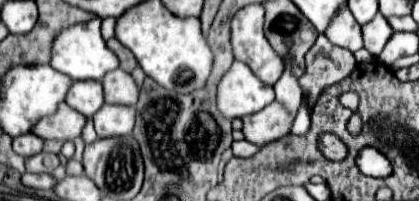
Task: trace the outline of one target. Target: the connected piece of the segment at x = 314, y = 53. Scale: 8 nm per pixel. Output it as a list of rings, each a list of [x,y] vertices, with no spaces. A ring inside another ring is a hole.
[[[320,34],[306,54],[306,72],[298,78],[308,110],[314,108],[314,102],[324,88],[342,82],[354,68],[354,54],[346,48],[334,46],[324,34]]]

